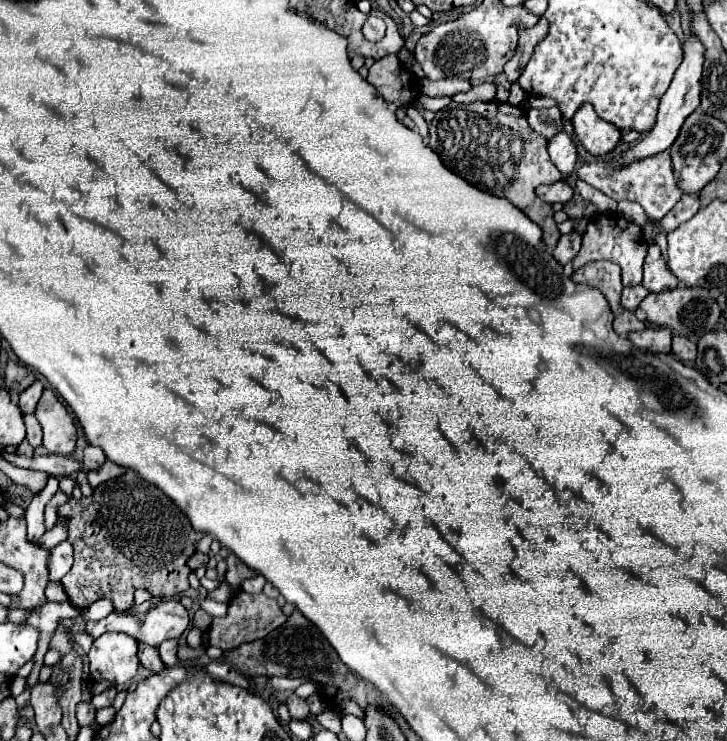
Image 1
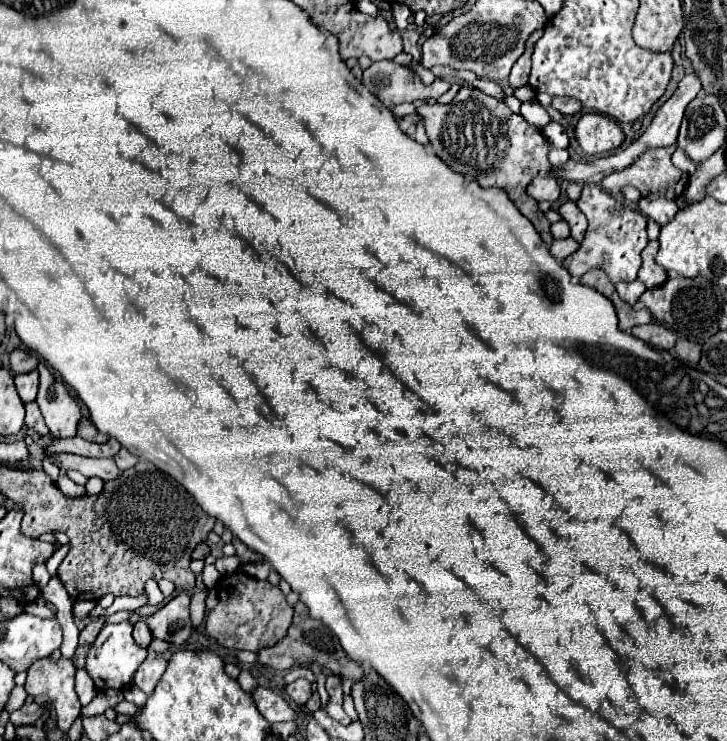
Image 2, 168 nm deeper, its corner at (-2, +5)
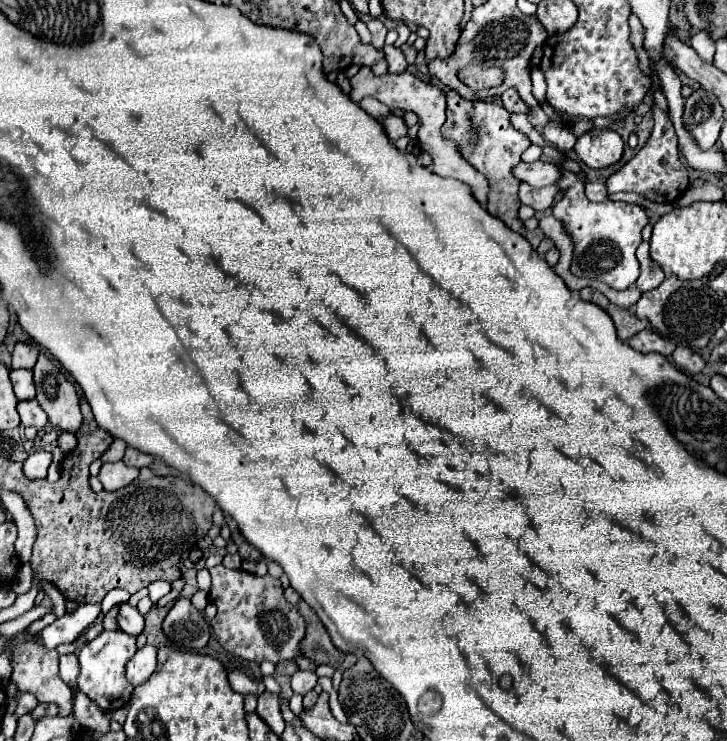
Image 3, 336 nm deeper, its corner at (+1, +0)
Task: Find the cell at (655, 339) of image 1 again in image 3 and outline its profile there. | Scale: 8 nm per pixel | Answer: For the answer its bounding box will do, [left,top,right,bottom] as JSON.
[629,329,675,355]

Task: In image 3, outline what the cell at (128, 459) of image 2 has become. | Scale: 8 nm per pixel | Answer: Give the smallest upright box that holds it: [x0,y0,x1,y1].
[123,447,153,467]

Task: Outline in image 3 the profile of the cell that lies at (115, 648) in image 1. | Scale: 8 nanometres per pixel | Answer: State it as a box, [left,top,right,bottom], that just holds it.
[79,631,135,711]

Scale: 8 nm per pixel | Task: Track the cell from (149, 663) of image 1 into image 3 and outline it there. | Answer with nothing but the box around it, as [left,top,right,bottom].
[117,603,143,637]

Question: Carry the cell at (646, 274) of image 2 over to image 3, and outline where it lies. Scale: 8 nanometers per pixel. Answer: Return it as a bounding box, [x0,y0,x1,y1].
[635,241,665,291]

